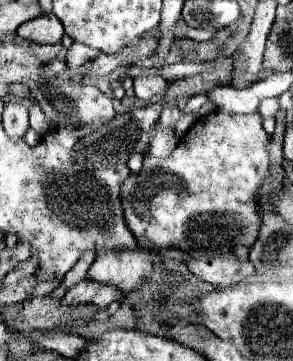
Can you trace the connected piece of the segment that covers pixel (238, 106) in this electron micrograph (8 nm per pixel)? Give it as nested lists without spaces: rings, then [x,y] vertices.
[[[259,81],[247,89],[235,89],[231,85],[221,85],[221,87],[211,89],[207,95],[209,101],[217,106],[214,111],[221,110],[245,115],[245,113],[255,113],[259,103],[267,99],[265,89],[267,89],[265,81]]]

